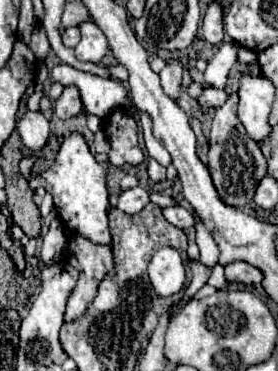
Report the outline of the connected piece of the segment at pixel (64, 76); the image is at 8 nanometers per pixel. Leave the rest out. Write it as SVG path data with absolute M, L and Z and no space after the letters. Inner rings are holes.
M65 64L55 66L51 70L51 78L63 86L79 88L83 108L87 114L95 114L99 118L105 118L113 106L123 106L127 102L127 90L119 82L89 72L79 72Z

